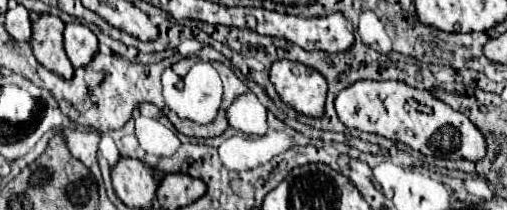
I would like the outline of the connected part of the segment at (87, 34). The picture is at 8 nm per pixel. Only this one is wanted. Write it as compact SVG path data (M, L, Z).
M81 23L65 25L65 51L71 59L73 67L83 67L97 53L97 37L95 33Z

